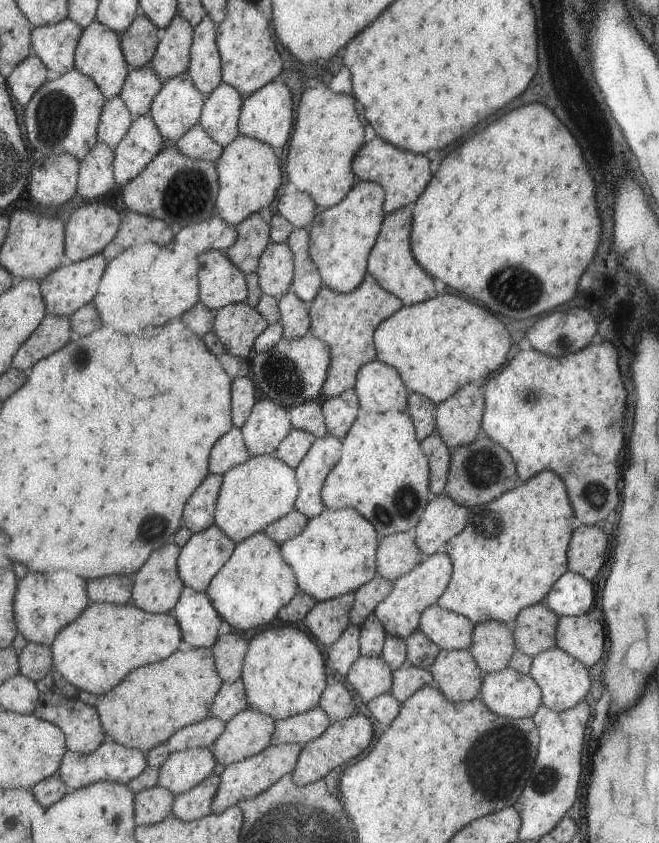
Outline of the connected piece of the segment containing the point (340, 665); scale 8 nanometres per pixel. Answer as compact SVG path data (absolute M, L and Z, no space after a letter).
M349 624L341 637L327 650L327 660L333 664L335 672L346 676L351 664L360 657L360 628Z

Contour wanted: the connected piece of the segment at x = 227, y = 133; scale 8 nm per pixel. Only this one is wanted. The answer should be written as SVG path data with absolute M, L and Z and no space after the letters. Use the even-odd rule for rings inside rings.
M221 82L207 97L198 124L210 140L221 147L230 144L237 136L237 124L243 96L236 89Z

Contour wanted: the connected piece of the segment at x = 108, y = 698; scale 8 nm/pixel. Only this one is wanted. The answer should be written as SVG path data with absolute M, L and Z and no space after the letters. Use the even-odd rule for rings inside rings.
M191 647L187 652L177 650L157 664L129 672L117 686L101 696L94 708L107 741L147 754L153 747L166 743L182 727L209 717L221 684L210 650Z

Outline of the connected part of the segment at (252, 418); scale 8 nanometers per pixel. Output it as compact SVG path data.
M273 400L255 402L251 413L240 429L249 457L275 453L281 440L293 429L290 410Z

